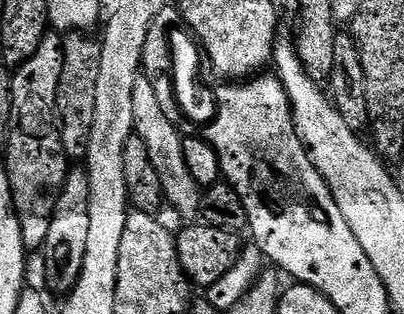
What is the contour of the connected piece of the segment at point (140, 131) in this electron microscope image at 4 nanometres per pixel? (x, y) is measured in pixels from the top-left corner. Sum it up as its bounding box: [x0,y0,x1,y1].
[132,76,200,215]

